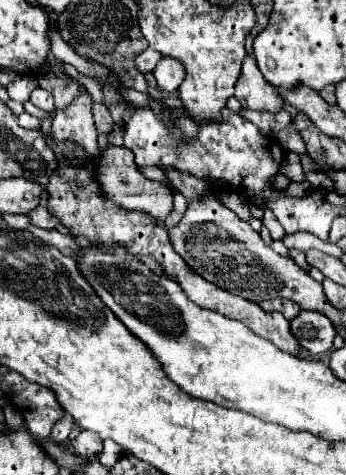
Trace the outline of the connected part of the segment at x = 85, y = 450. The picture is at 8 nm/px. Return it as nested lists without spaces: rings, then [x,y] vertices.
[[[82,431],[82,433],[72,441],[72,445],[74,445],[74,451],[76,451],[78,455],[84,455],[84,457],[94,457],[94,455],[102,449],[100,437],[98,437],[96,433],[92,433],[92,431]]]

